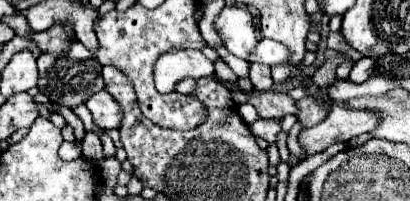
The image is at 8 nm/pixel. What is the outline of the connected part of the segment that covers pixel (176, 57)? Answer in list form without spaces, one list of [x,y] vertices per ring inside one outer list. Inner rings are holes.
[[[199,50],[165,52],[153,66],[155,88],[161,94],[175,92],[175,84],[185,78],[203,78],[213,74],[215,74],[213,62],[207,60]]]

